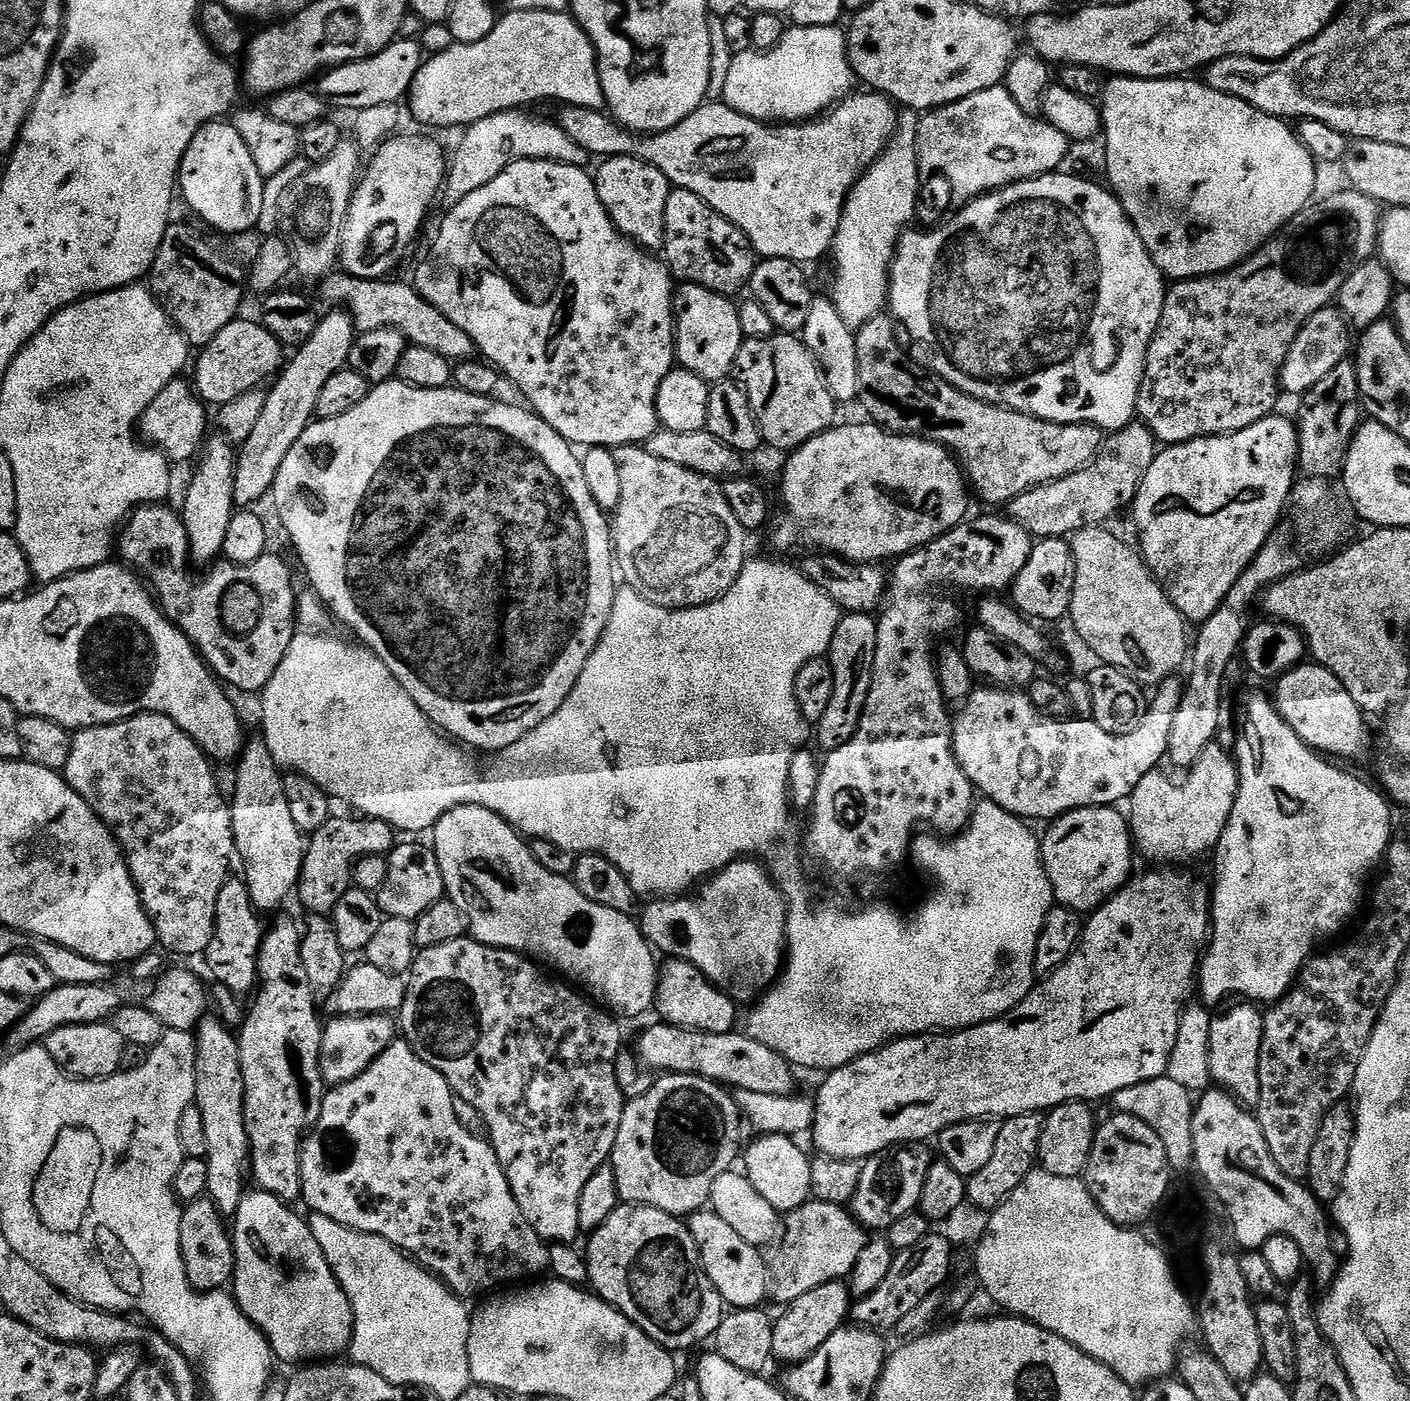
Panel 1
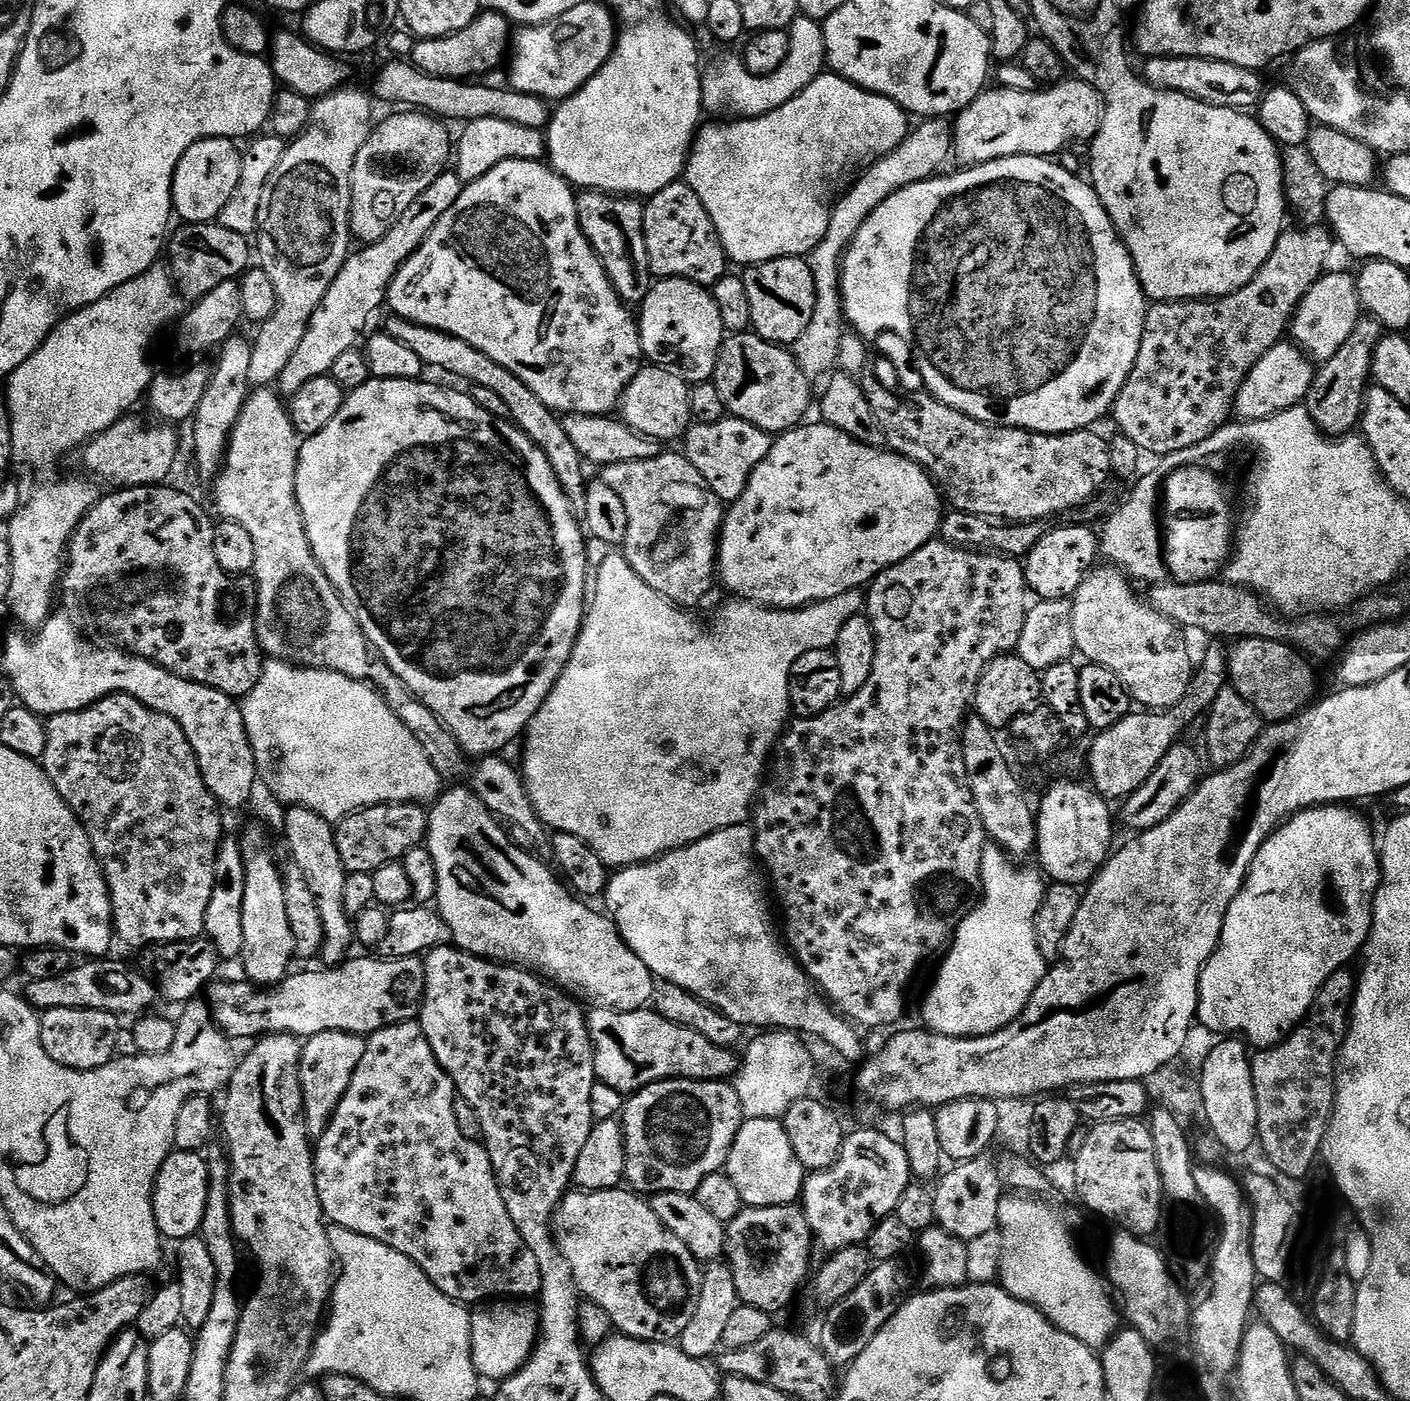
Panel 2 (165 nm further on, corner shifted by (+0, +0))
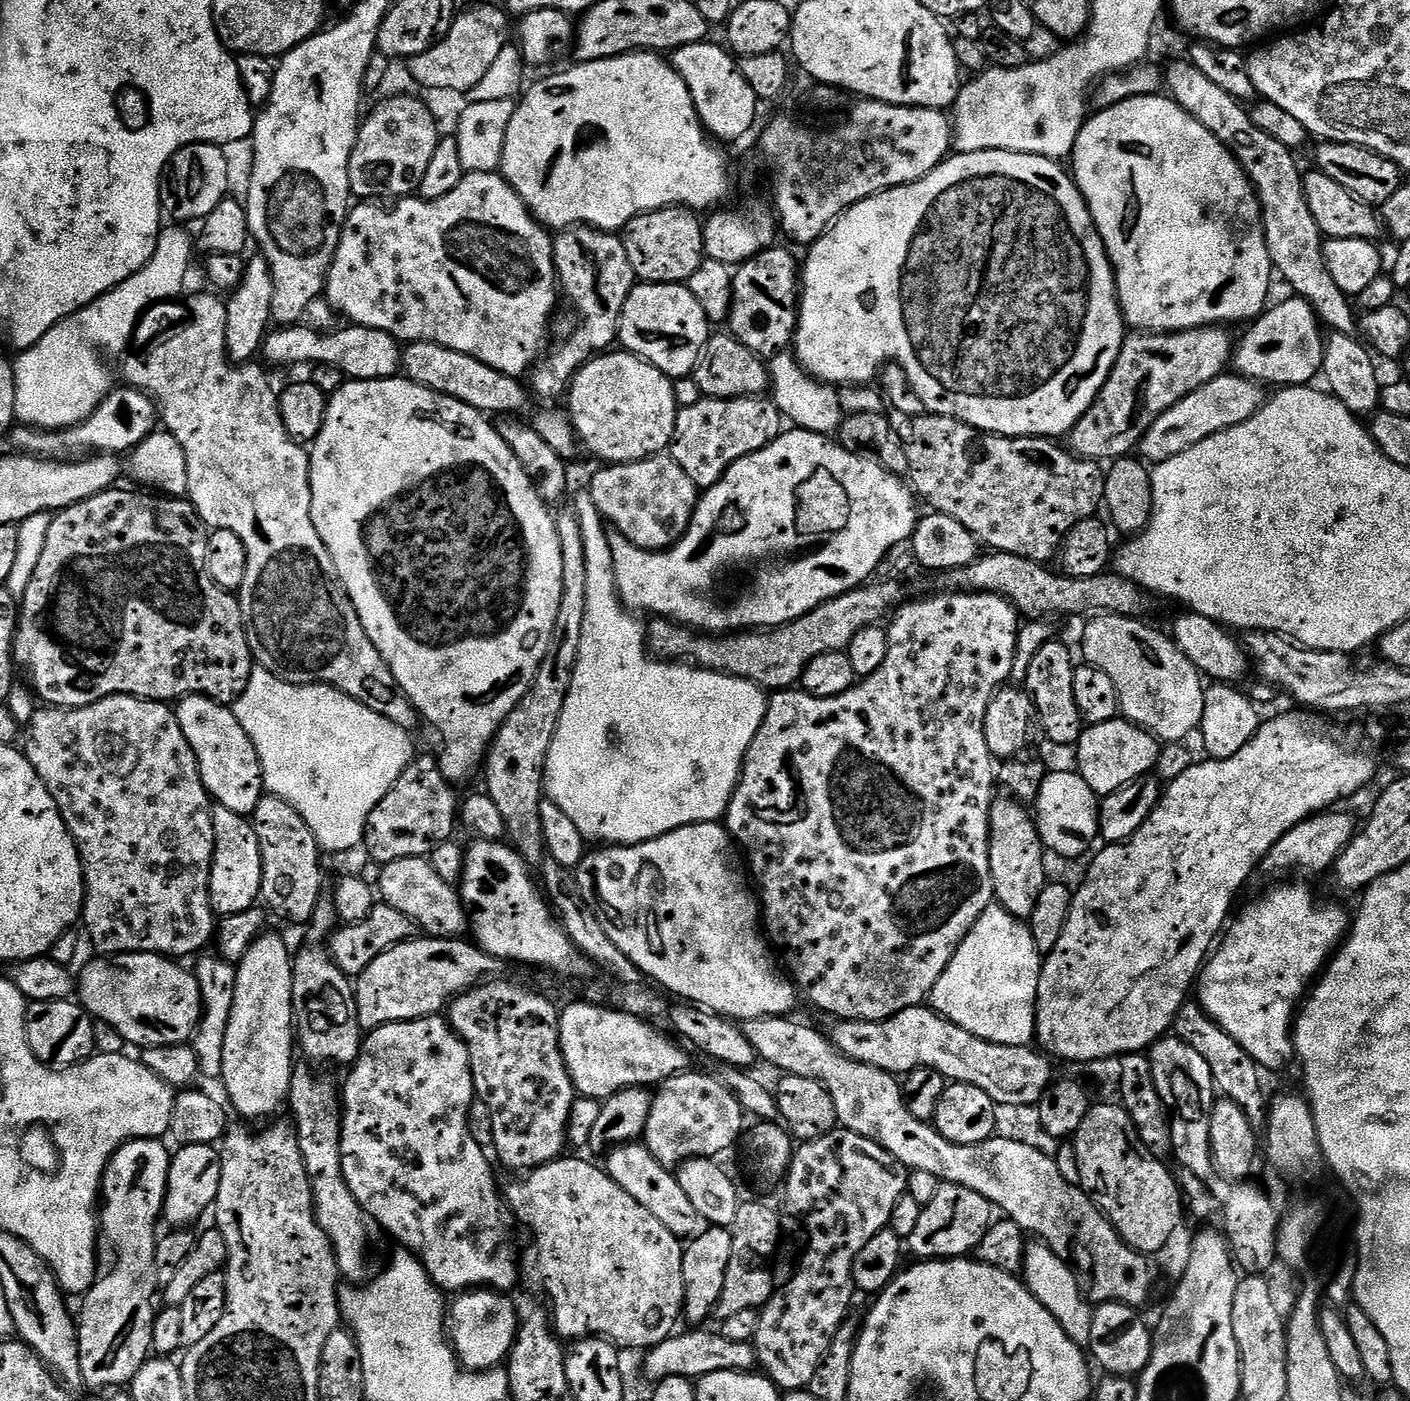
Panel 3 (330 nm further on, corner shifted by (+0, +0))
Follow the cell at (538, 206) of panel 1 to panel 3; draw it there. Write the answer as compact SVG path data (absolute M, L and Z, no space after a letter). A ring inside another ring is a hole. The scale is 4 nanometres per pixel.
M499 171L469 172L462 178L462 182L458 182L458 186L454 190L450 190L450 194L437 200L404 198L391 206L381 206L376 202L357 203L349 211L348 221L344 223L336 257L328 271L328 285L324 287L324 296L326 301L328 300L329 306L334 311L349 316L352 319L349 321L353 325L374 330L386 330L386 334L390 334L401 342L429 340L431 344L446 346L450 350L458 350L462 354L470 354L502 374L520 378L523 377L524 371L525 375L541 359L542 353L549 347L548 319L551 318L552 311L556 308L556 296L558 300L553 243L553 233L532 217L520 195L508 185L508 181Z

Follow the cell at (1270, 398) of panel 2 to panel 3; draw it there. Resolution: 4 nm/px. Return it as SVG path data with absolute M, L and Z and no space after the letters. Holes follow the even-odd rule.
M1225 374L1206 382L1206 386L1196 390L1194 394L1188 394L1182 402L1166 410L1166 414L1162 414L1158 422L1154 422L1154 426L1150 426L1150 430L1140 439L1139 455L1149 465L1155 466L1190 450L1190 446L1198 446L1198 442L1230 426L1246 422L1246 418L1254 418L1266 399L1263 391L1265 389L1257 381L1239 374Z

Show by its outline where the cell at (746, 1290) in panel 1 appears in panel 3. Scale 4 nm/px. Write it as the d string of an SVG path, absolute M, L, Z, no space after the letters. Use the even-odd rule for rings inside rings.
M643 1143L621 1144L620 1147L611 1149L606 1159L608 1176L614 1178L614 1182L618 1182L618 1186L622 1186L622 1190L626 1190L626 1194L630 1194L634 1202L639 1202L645 1210L650 1210L650 1214L654 1214L654 1218L658 1218L658 1222L662 1222L662 1226L666 1226L666 1230L670 1230L670 1234L677 1236L681 1242L691 1242L709 1229L706 1218L702 1218L702 1214L694 1210L675 1175L663 1168Z

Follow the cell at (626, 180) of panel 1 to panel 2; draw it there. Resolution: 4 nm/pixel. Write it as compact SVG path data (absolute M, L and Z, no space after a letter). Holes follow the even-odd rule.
M584 190L576 197L578 218L596 256L604 263L606 274L620 299L629 306L643 304L654 280L648 271L644 237L644 204L627 196L610 196L606 192Z

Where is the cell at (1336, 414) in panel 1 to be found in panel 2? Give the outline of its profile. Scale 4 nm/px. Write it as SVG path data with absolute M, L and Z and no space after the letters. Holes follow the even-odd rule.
M1362 318L1354 326L1350 338L1346 338L1342 350L1319 365L1308 391L1306 407L1310 418L1314 418L1324 435L1339 438L1349 435L1359 425L1364 412L1364 395L1368 393L1372 380L1372 355L1385 334L1386 330L1378 321Z

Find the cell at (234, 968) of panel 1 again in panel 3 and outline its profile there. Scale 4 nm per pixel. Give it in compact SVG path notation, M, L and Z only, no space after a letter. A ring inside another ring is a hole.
M216 804L212 810L214 822L214 854L210 870L210 902L217 917L237 916L257 907L262 890L262 850L251 819L226 810Z

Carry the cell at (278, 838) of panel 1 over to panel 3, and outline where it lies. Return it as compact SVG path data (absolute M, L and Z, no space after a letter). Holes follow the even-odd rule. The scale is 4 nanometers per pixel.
M271 930L265 931L250 946L250 950L236 965L236 985L234 986L234 1006L230 1010L230 1022L226 1026L226 1042L222 1046L222 1070L219 1079L224 1080L228 1091L227 1103L240 1116L248 1120L260 1120L272 1116L283 1105L291 1090L294 1069L294 1021L292 1018L292 962L294 956L288 953L288 944Z

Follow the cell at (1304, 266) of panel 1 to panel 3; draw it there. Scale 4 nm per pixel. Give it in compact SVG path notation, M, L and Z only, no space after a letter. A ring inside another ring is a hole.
M1213 326L1211 328L1191 328L1185 332L1136 330L1125 335L1124 345L1118 354L1118 362L1114 366L1106 386L1102 386L1102 390L1098 394L1098 398L1094 398L1090 410L1086 410L1086 414L1082 414L1082 418L1066 437L1067 443L1072 443L1071 451L1075 455L1083 456L1086 460L1097 462L1105 462L1104 460L1115 462L1135 453L1140 439L1150 430L1150 426L1154 426L1154 422L1158 422L1158 418L1162 414L1166 414L1166 410L1170 410L1172 406L1182 402L1188 394L1194 394L1196 390L1206 386L1206 382L1225 375L1227 368L1224 367L1227 364L1229 367L1234 360L1234 336L1232 340L1231 334L1227 331L1231 332L1227 327Z

